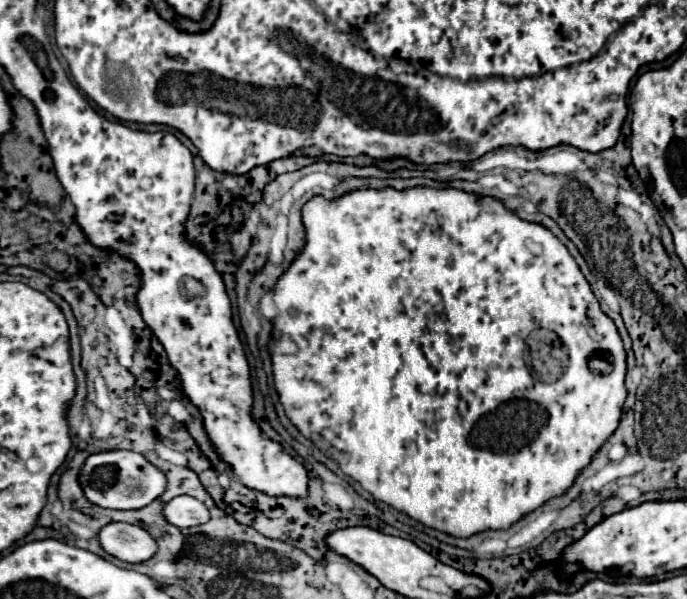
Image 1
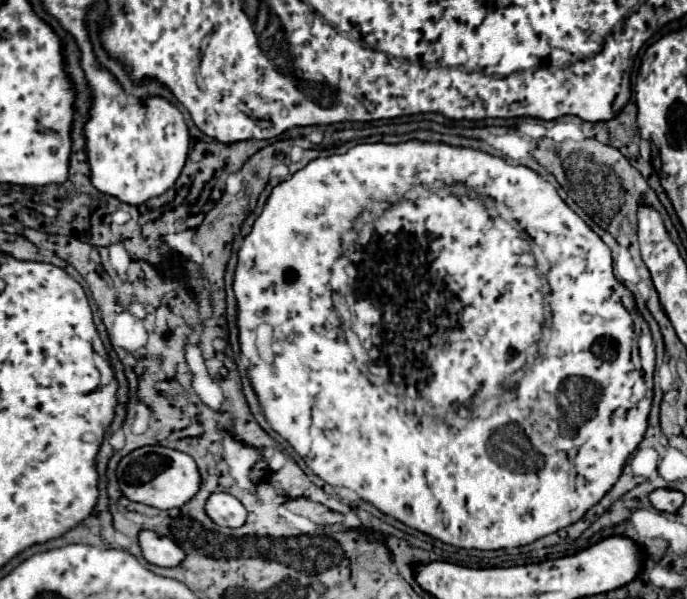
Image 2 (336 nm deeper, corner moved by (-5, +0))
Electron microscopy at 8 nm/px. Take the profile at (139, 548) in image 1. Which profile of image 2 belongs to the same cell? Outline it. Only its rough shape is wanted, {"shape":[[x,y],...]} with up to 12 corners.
{"shape":[[143,529],[143,557],[159,567],[175,567],[185,553],[167,537]]}

